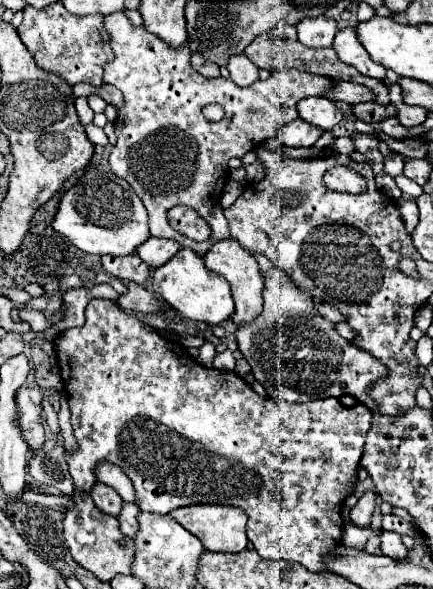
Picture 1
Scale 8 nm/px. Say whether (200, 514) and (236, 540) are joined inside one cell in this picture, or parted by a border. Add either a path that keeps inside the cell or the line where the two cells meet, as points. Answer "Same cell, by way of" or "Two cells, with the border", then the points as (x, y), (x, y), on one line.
Same cell, by way of (216, 530)

